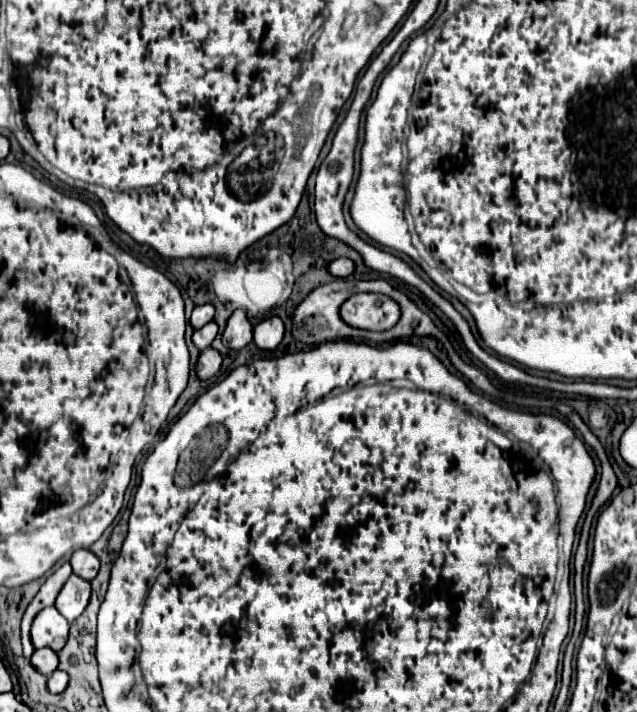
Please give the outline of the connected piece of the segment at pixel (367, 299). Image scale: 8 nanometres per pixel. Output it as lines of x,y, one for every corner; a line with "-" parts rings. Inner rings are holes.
355,293
339,307
339,315
349,327
387,331
399,321
399,307
381,293

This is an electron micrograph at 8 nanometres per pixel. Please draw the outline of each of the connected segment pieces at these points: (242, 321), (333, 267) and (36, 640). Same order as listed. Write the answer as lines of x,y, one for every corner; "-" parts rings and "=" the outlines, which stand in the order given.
243,309
233,311
223,331
223,345
229,349
243,349
253,341
253,327
247,321
247,313
=
335,259
327,265
327,273
337,279
345,279
353,273
353,261
351,259
=
55,607
43,609
35,617
31,627
31,643
37,649
49,647
53,651
61,651
63,645
67,643
67,635
69,635
69,623

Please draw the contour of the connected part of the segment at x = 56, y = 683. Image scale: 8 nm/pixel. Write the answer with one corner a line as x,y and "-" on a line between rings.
53,671
51,675
49,675
49,681
47,681
47,689
49,689
49,693
63,693
63,689
67,687
67,673
63,673
63,671

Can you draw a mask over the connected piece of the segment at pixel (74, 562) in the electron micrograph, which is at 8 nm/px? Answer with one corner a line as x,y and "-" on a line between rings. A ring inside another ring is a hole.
87,549
75,551
71,555
69,563
73,567
73,573
79,575
81,579
85,579
85,581
91,581
97,575
97,571
99,571
99,559
91,551
87,551

